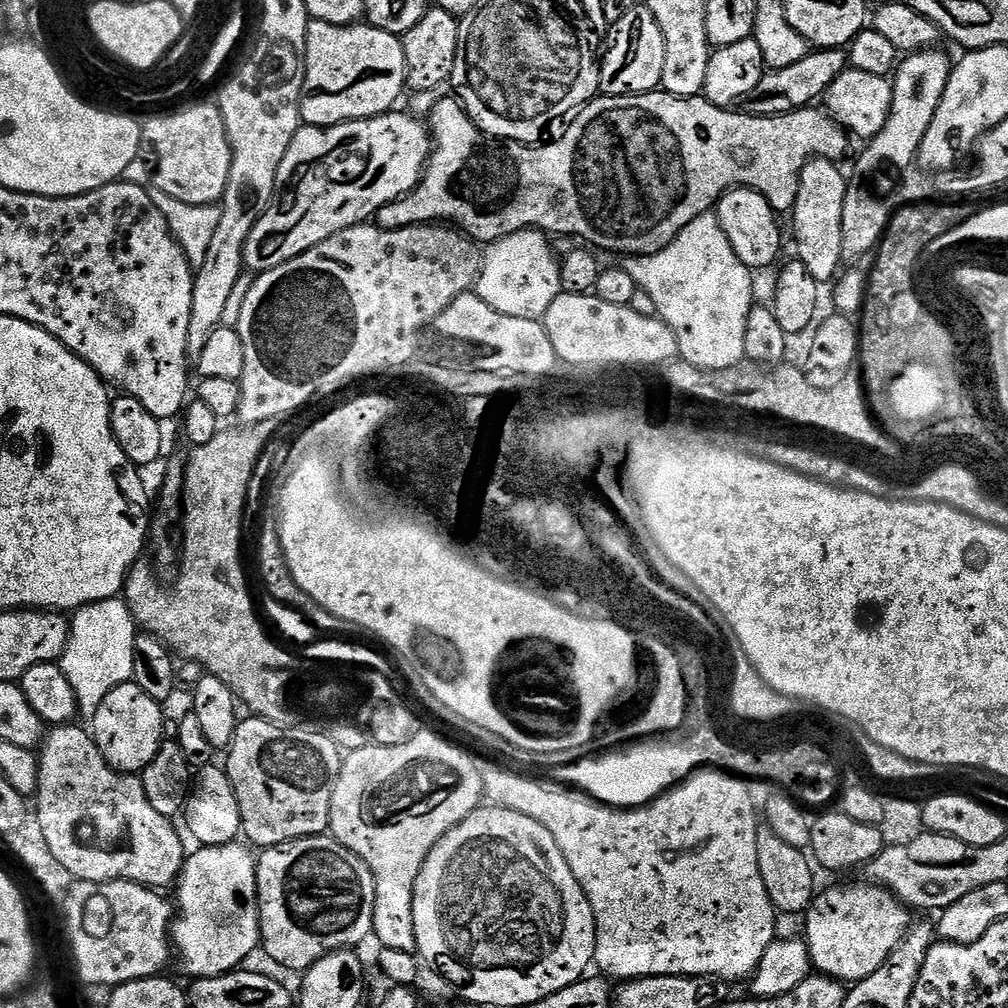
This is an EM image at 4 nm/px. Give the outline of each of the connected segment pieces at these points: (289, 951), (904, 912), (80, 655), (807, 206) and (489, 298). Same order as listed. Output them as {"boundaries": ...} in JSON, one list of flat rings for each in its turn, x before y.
{"boundaries":[[[331,835,307,836,301,840,291,840,285,844,275,844,273,848,263,849,259,853,256,862,256,881,258,882,258,902,260,903,260,942,262,952,265,952,274,963,281,964,282,967,289,968,292,972,303,974,308,971,310,966,314,966,314,962,321,960,323,956,329,956,331,952,355,949,360,946,356,944,362,943,367,936,369,939,373,935,374,894,376,893,374,874,370,870,370,866,366,866,366,862,362,858,358,858,358,854,346,850,346,846,342,846]],[[875,882,863,883,817,891,803,917,802,936,808,945,812,967,831,980,859,982,870,978,908,935,914,920,913,913,900,903,896,893]],[[123,599,103,600,76,609,70,620,68,645,58,663,74,686,76,707,91,718,102,706,106,694,129,683,134,674,134,654,138,643,138,625]],[[809,160,800,175,796,205,790,213,792,232,796,235,795,255,821,286,831,285,837,279,841,271,840,264,844,260,842,208,846,202,849,181,845,173,844,176,840,173,840,167,834,160]],[[528,229,491,241,483,249,480,276,474,290,499,313,541,321,554,298,563,291,559,261,547,233]]]}

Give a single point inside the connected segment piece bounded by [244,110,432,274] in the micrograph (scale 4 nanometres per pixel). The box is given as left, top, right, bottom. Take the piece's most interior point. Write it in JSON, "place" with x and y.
{"place":[332,178]}

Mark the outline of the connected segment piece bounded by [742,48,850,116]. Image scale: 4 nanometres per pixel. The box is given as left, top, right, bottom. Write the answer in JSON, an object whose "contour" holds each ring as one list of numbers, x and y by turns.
{"contour":[[822,48,809,51,802,62,794,62,794,66,774,68,765,71,762,82,750,90,750,94,742,102,742,110,748,116,781,116,799,108,815,105,828,91,836,76,841,76,849,67,848,53,843,48]]}

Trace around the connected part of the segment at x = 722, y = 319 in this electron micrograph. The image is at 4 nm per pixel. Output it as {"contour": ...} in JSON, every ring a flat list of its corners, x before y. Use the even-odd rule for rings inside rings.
{"contour":[[715,211,694,218,694,222,690,222,690,226,686,226,686,230,682,230,682,234,674,238,674,242,670,242,670,246,649,256,623,257,622,266,626,274,634,278,637,289,650,294,650,299,656,307,656,316,664,321,664,325,678,342,678,356,683,363,699,368,701,372,721,372,745,361,747,318,750,317,754,305,754,272,744,265,738,254,734,254,734,246,730,246,730,238,726,238,726,230,722,230]]}

